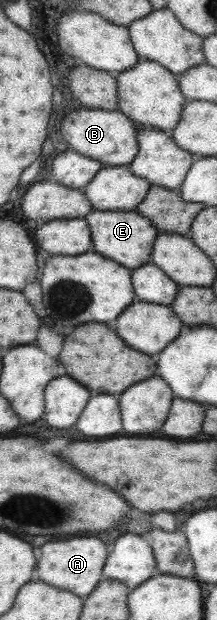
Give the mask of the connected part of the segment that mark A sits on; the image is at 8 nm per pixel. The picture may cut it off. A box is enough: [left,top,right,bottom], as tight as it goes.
[35,538,107,596]

